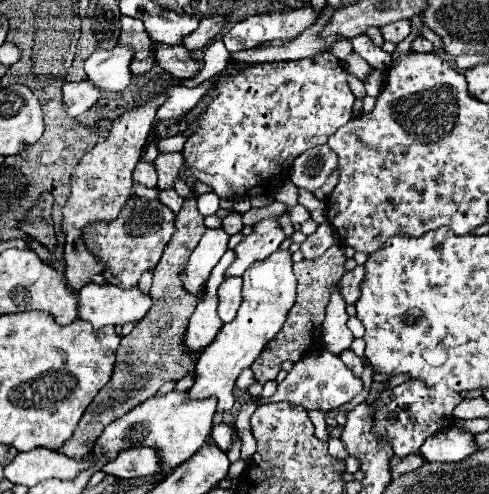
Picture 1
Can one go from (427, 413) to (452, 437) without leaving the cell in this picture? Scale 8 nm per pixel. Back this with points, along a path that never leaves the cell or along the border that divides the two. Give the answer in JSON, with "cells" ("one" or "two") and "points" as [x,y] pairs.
{"cells":"two","points":[[418,453],[419,448],[427,438],[455,424]]}

